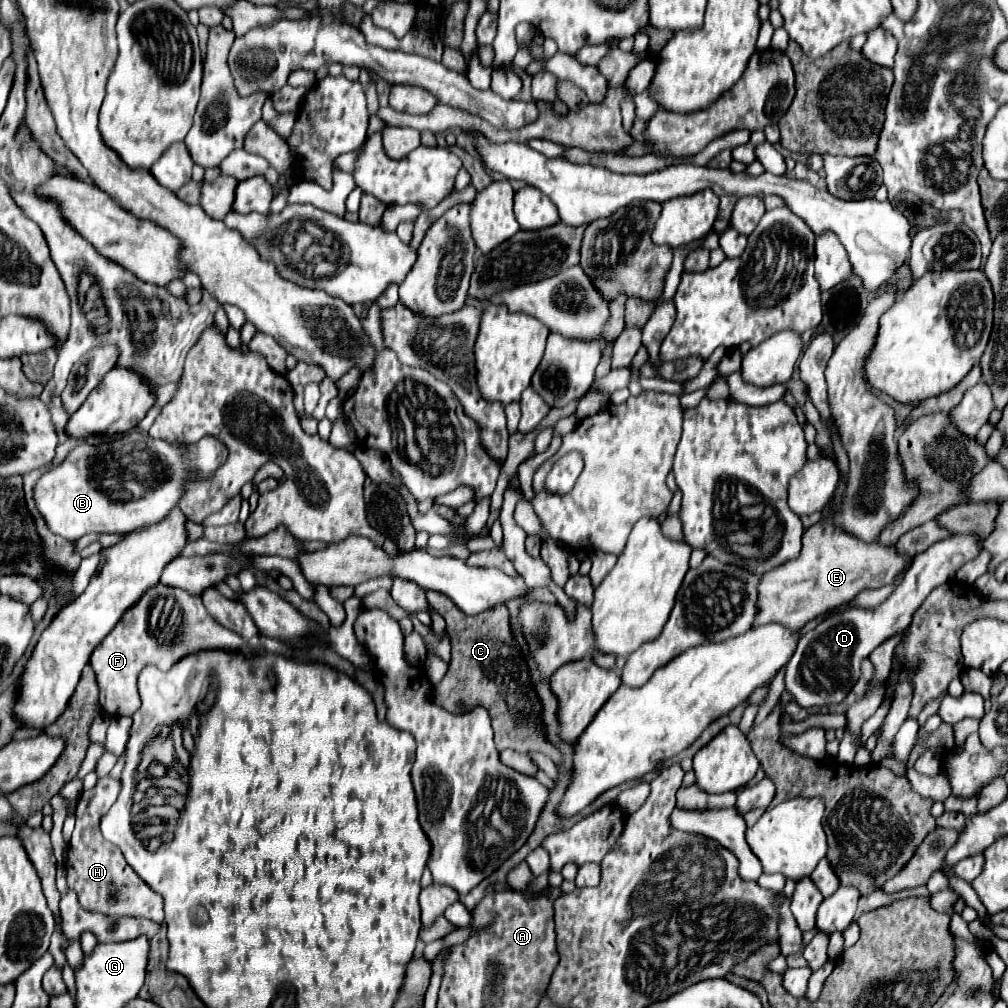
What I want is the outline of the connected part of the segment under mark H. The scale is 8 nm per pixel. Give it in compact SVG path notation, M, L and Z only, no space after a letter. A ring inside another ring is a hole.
M109 776L99 778L95 788L83 790L77 800L77 824L69 840L67 852L67 884L77 892L79 904L89 912L101 912L107 916L139 916L155 922L163 922L163 898L155 894L137 874L127 866L121 850L111 846L99 832L99 818L117 800L121 782Z

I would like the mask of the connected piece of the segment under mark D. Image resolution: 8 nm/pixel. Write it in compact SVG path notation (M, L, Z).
M953 534L945 540L939 540L913 558L913 564L907 570L903 582L881 606L871 610L849 608L819 622L799 640L795 654L787 664L785 686L791 696L805 708L839 704L857 682L861 660L867 658L871 650L875 650L875 646L879 646L883 640L891 638L899 630L905 630L927 594L931 594L933 588L955 578L957 570L965 562L979 556L979 550L981 542L979 538L975 538L975 534Z

